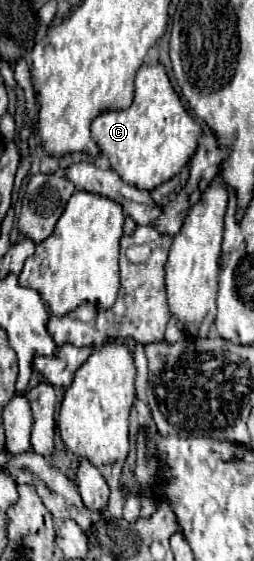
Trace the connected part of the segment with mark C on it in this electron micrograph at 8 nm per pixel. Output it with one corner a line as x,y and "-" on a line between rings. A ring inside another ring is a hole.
152,64
138,70
134,102
128,110
106,112
92,122
92,138
110,160
110,168
126,182
140,190
154,190
168,178
176,176
196,152
200,126
184,110
180,96
174,92
164,66

